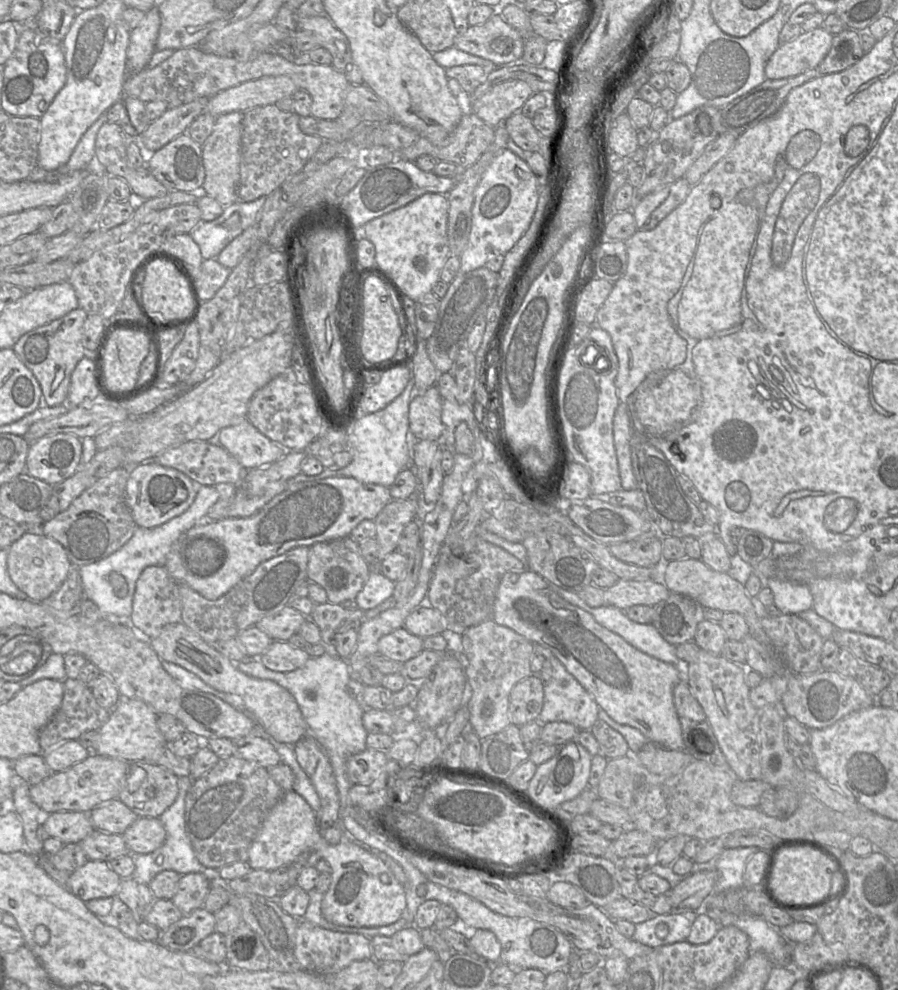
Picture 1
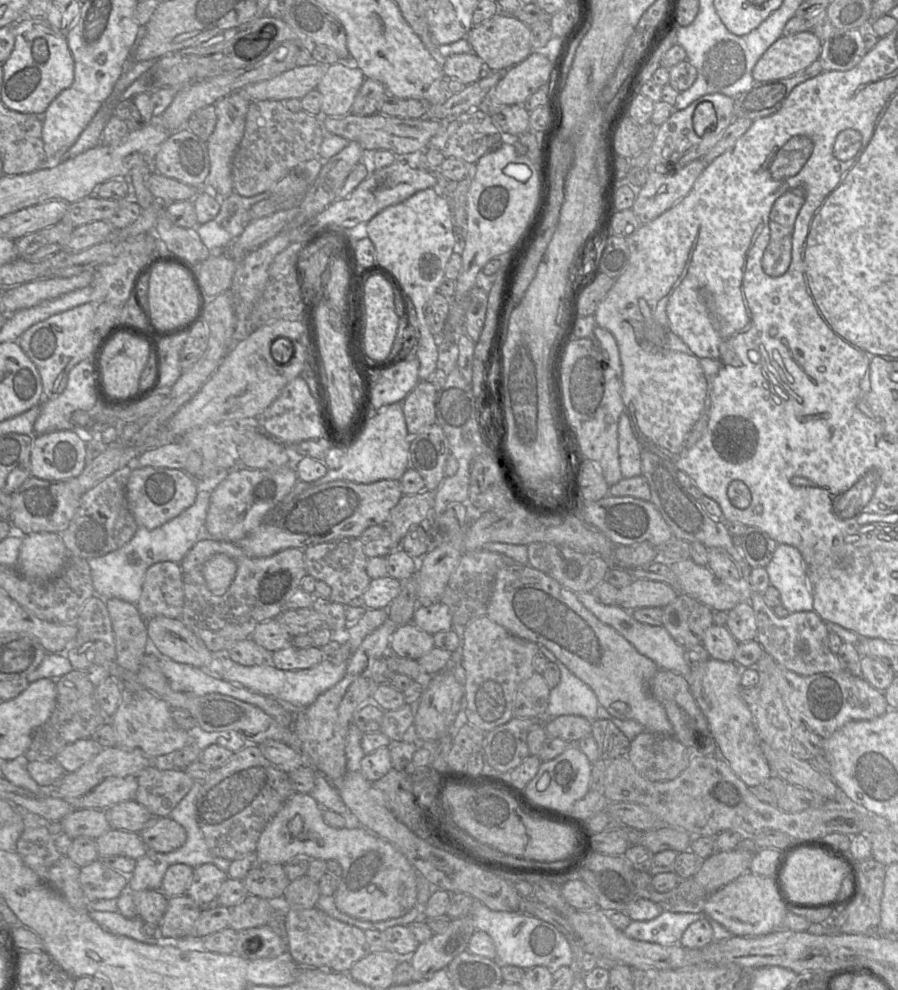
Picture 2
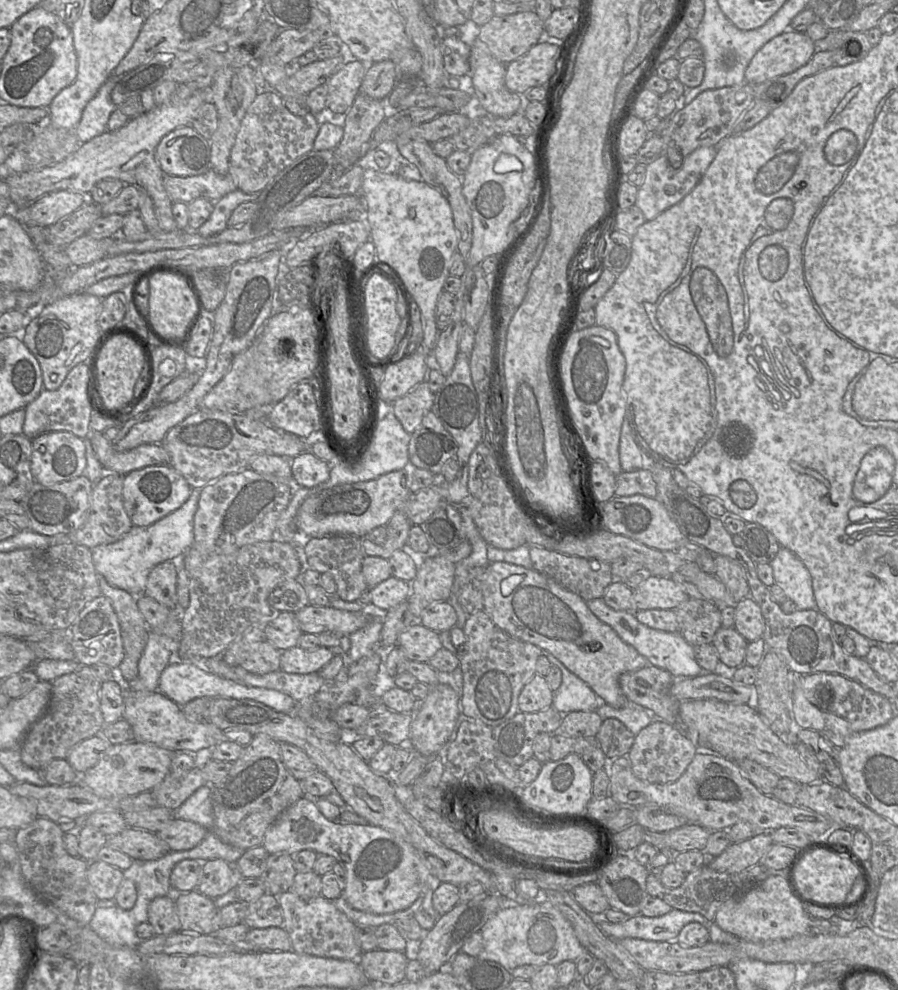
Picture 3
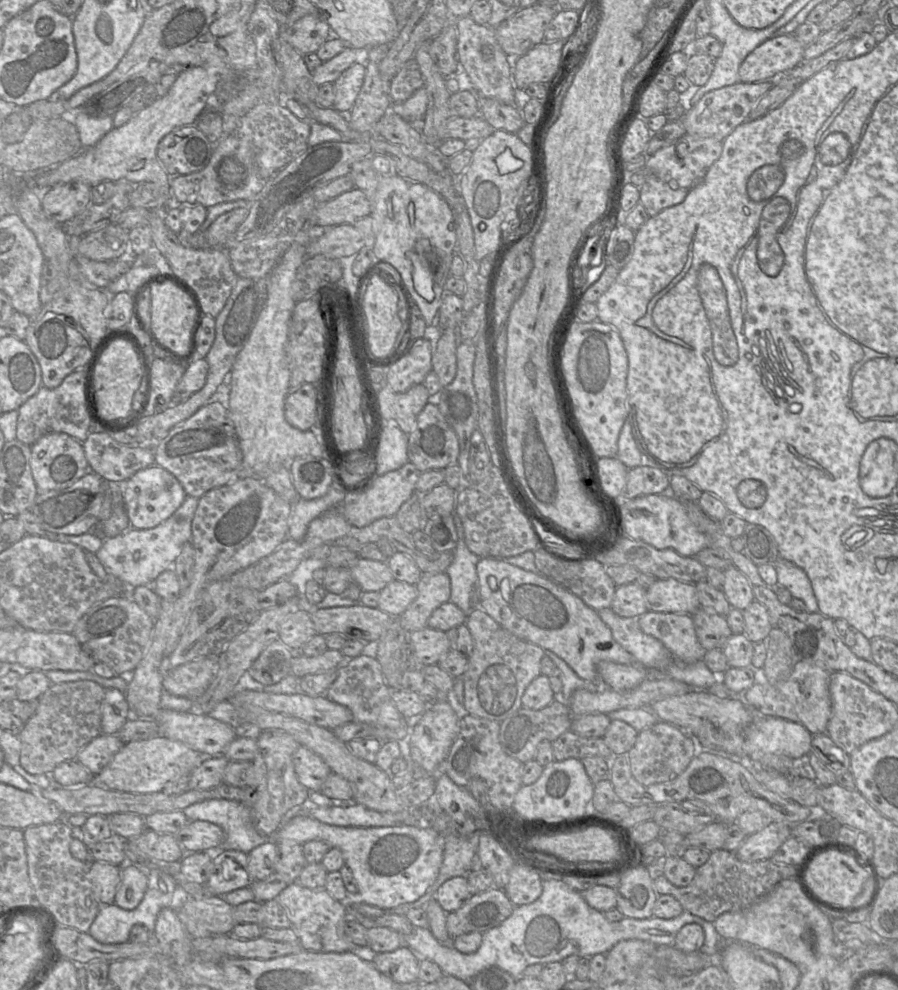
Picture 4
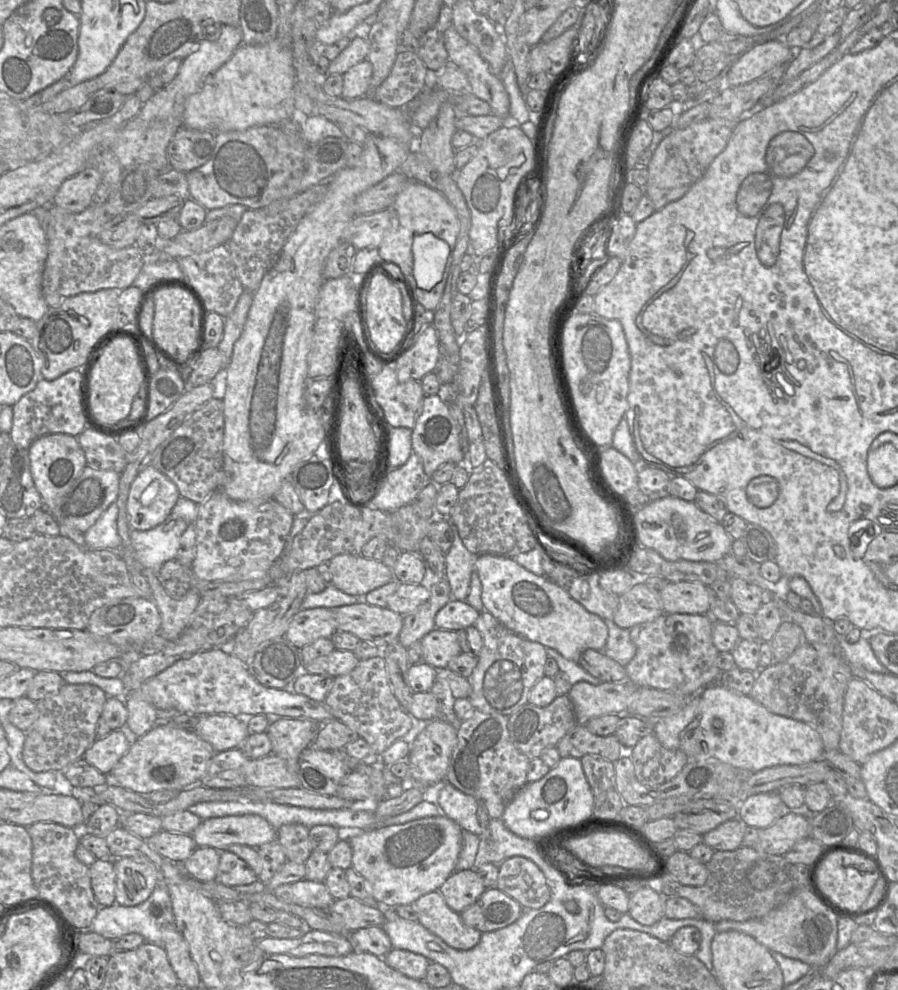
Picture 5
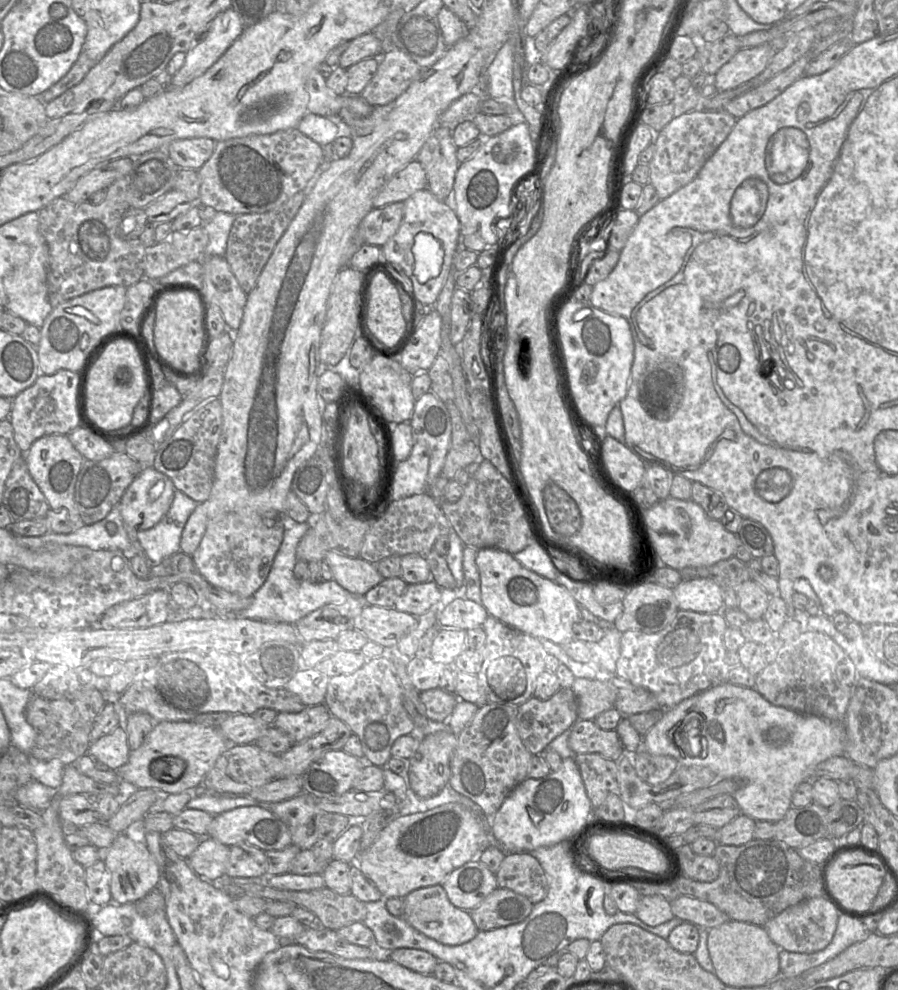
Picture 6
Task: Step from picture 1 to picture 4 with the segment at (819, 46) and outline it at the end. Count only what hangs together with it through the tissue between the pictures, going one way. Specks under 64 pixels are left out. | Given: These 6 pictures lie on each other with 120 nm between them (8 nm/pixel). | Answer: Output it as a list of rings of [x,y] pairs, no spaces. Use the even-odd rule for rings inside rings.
[[[793,34],[768,38],[751,51],[739,66],[740,82],[763,81],[792,69],[803,61],[804,48]]]

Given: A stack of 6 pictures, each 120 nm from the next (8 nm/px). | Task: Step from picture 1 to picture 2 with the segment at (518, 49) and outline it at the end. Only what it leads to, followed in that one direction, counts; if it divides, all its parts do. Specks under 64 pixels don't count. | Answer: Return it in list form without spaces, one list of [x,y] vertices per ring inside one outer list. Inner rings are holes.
[[[500,11],[479,25],[473,25],[466,39],[474,53],[484,62],[486,71],[504,72],[525,60],[532,53],[530,26],[512,14]]]

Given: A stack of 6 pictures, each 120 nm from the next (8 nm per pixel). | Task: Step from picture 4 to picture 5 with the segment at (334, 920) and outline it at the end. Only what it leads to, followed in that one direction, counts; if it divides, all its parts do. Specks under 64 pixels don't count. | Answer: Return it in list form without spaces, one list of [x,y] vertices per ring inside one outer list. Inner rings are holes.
[[[300,880],[291,884],[280,885],[273,890],[280,900],[301,906],[329,909],[335,900],[324,882]]]

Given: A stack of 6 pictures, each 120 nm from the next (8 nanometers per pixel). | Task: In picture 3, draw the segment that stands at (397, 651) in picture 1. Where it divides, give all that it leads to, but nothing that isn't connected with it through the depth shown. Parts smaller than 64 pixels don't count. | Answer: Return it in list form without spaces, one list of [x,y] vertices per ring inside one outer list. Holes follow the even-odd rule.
[[[418,621],[400,634],[397,645],[410,661],[427,663],[443,647],[440,632],[433,631]]]

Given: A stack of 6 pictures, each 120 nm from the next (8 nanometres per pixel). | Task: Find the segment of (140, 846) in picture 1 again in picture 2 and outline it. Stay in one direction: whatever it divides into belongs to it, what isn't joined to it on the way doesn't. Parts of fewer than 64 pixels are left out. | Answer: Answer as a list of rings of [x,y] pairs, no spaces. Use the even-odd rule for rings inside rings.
[[[154,818],[139,833],[149,852],[169,853],[183,846],[187,839],[184,827],[172,818]]]

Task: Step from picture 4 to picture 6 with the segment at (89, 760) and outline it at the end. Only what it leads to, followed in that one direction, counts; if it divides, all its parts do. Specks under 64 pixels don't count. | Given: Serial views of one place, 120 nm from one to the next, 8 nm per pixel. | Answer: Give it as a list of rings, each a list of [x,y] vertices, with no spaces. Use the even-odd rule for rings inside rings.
[[[120,725],[109,734],[91,743],[87,752],[92,759],[118,771],[129,760],[127,733]]]

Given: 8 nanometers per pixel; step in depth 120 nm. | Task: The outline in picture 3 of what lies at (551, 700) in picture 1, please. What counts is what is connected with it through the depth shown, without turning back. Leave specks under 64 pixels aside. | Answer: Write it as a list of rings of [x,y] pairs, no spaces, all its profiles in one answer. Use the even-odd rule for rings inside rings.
[[[542,650],[552,665],[557,666],[562,673],[562,683],[554,692],[552,707],[562,714],[573,711],[596,711],[600,699],[590,686],[569,671],[552,653]]]

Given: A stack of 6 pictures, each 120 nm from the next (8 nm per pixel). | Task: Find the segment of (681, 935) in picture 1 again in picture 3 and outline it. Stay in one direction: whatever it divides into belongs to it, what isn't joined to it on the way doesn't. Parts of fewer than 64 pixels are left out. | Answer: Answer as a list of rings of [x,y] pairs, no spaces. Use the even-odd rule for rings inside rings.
[[[674,908],[661,916],[647,917],[638,914],[619,923],[609,922],[603,919],[603,915],[596,920],[602,932],[614,940],[637,938],[652,941],[674,941],[681,929],[690,922],[698,922],[709,931],[713,922],[699,913]]]

